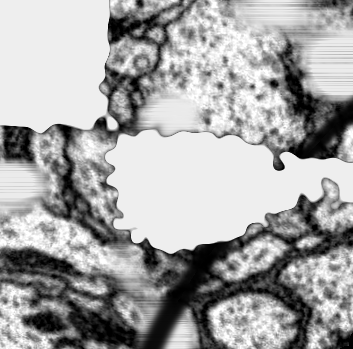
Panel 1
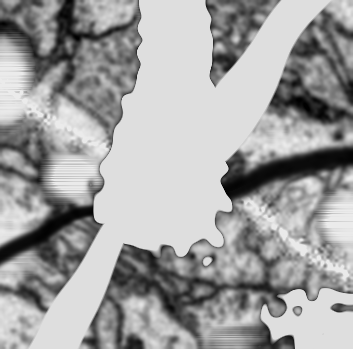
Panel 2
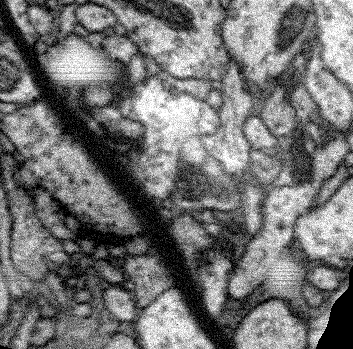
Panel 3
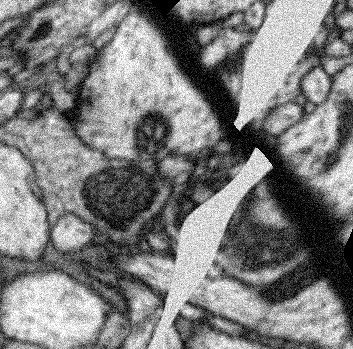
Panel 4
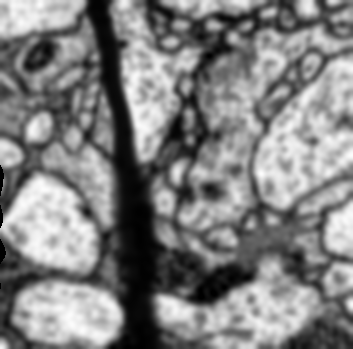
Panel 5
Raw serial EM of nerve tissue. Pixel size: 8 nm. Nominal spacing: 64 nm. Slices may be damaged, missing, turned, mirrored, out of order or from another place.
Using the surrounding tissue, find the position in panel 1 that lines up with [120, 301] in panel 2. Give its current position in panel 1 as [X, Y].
[72, 268]

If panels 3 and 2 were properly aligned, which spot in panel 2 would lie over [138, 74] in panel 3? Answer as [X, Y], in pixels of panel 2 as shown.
[253, 264]

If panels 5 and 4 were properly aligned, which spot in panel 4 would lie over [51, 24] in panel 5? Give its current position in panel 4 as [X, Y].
[49, 2]

